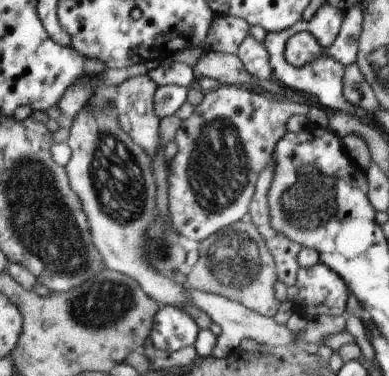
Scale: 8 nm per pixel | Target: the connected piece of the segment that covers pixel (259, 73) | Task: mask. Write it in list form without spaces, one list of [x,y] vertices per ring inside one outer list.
[[[248,34],[240,43],[235,55],[242,62],[246,72],[260,80],[270,80],[273,69],[269,65],[269,56],[263,42],[258,42]]]

